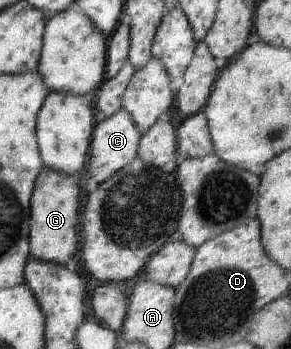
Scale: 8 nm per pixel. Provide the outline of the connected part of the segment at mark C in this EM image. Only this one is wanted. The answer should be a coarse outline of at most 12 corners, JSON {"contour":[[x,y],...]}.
{"contour":[[122,109],[95,127],[84,176],[98,186],[138,157],[143,133]]}

